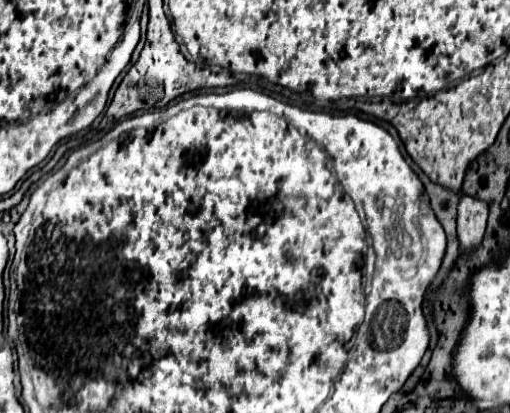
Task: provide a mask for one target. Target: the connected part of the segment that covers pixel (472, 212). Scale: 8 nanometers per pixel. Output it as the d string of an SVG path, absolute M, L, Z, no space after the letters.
M465 197L465 207L459 207L457 215L457 235L461 249L473 249L481 243L487 223L489 205L485 201Z

